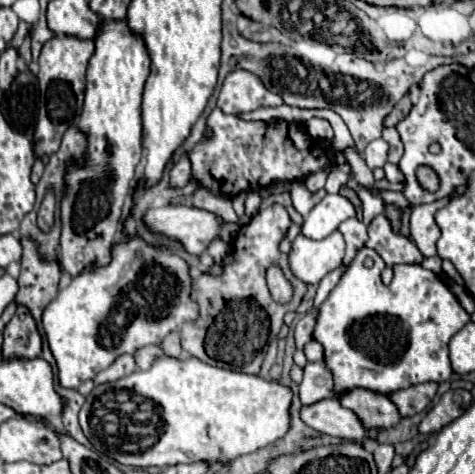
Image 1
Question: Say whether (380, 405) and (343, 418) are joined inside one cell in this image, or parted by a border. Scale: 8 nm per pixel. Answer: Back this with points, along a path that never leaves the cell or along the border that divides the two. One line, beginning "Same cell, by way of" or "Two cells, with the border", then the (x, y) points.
Two cells, with the border (339, 400), (344, 408), (349, 408), (353, 410), (353, 413), (357, 414), (357, 417), (360, 418), (366, 428), (369, 428), (371, 433)

